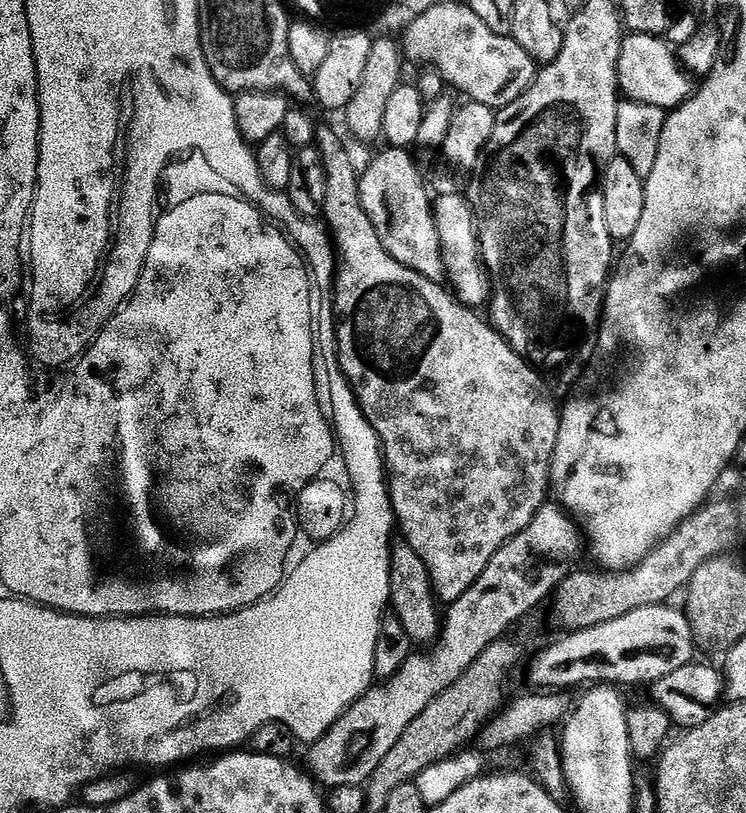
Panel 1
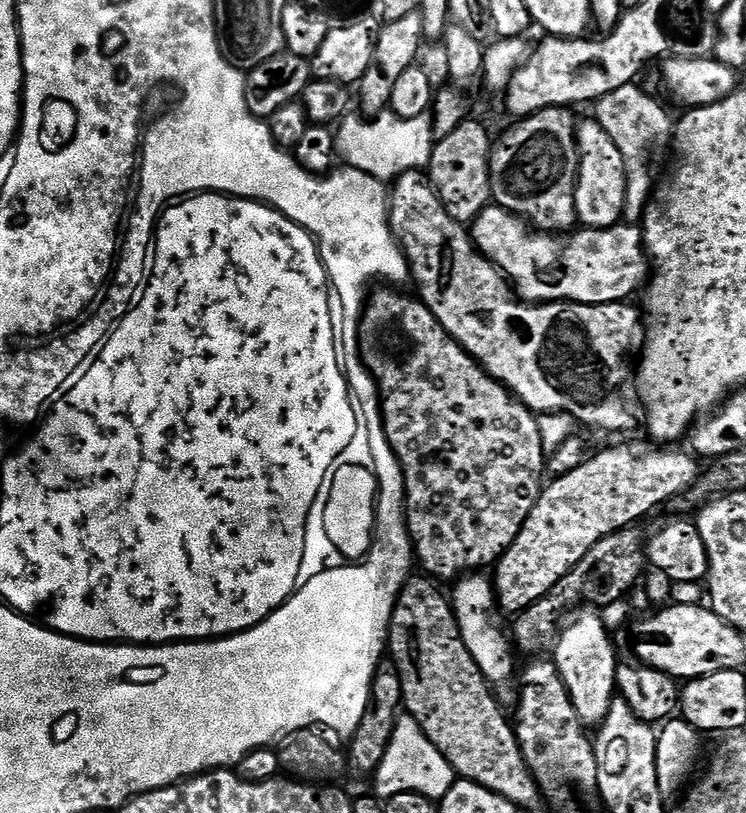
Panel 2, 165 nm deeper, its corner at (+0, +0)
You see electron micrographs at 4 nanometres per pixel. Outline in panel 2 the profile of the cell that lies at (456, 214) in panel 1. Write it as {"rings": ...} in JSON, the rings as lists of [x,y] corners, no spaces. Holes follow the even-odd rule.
{"rings":[[[489,203],[470,225],[470,235],[484,257],[510,281],[515,295],[530,304],[568,300],[576,304],[613,304],[627,301],[647,281],[650,266],[643,231],[637,225],[619,224],[602,229],[579,229],[572,238],[533,230],[519,216],[499,204]]]}

